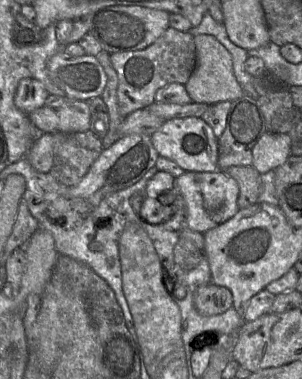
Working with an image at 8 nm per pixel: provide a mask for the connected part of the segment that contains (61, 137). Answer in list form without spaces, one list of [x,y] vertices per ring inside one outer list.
[[[91,130],[54,132],[54,158],[49,173],[61,184],[72,187],[80,182],[104,149]]]

